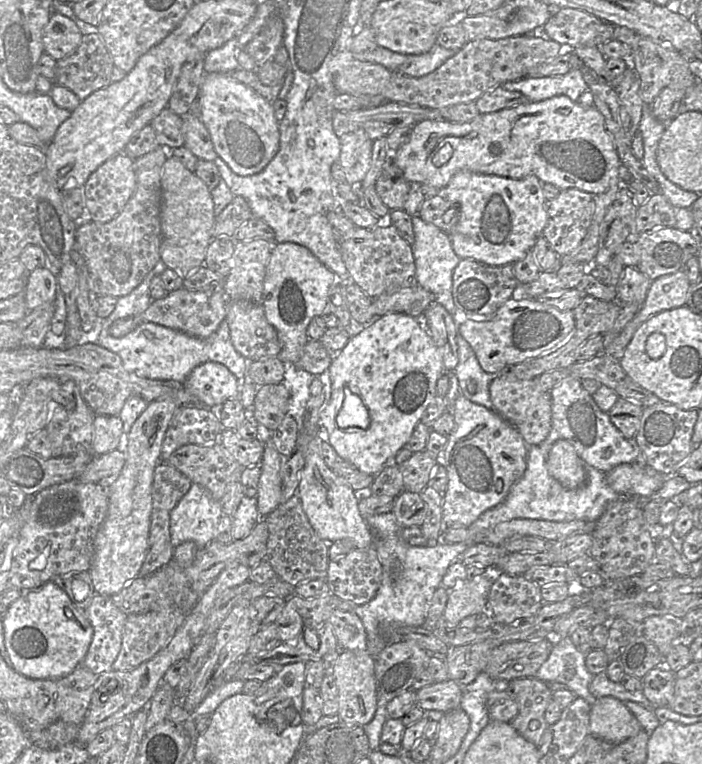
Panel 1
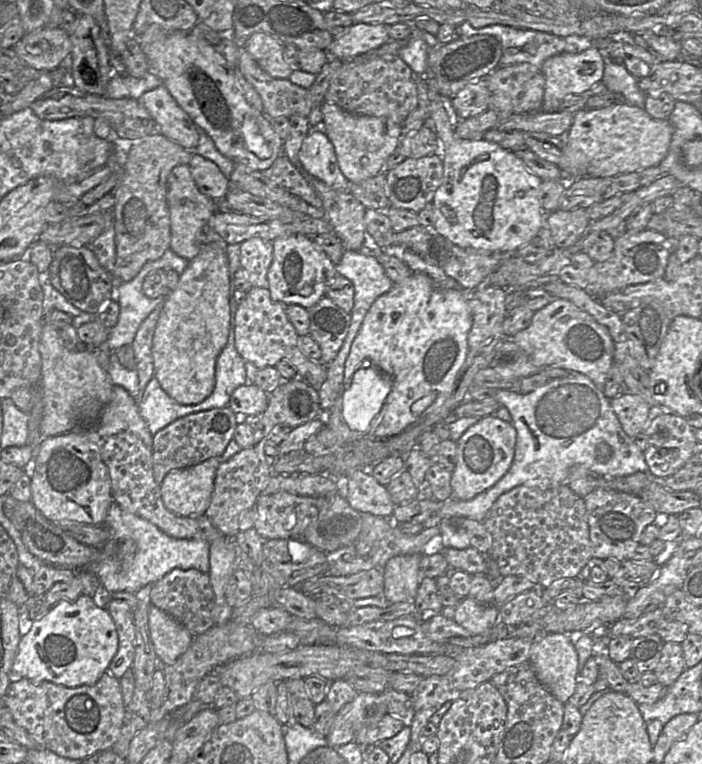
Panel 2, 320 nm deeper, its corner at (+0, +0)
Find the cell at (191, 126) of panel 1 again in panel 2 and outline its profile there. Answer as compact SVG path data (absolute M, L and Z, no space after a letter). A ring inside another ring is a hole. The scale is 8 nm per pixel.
M163 84L145 92L137 101L151 115L157 132L189 151L196 148L198 127Z

